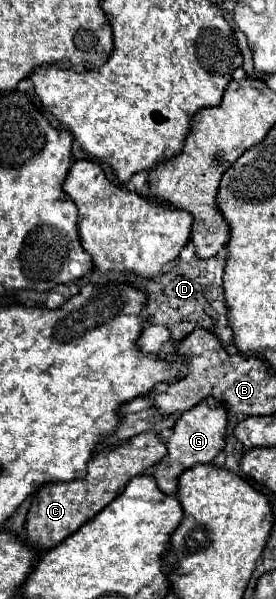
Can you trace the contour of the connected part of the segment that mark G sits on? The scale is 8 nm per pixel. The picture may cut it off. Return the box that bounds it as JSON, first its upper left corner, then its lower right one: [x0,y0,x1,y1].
[151,397,227,495]

